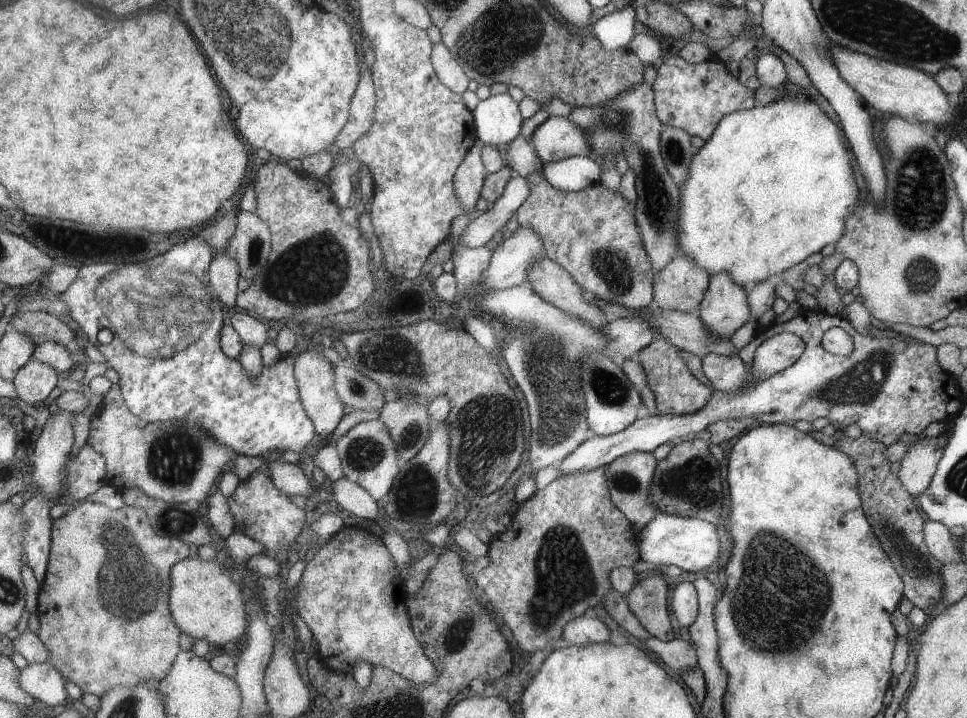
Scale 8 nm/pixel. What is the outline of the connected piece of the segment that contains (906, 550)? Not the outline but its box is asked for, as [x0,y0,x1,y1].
[832,433,942,611]

